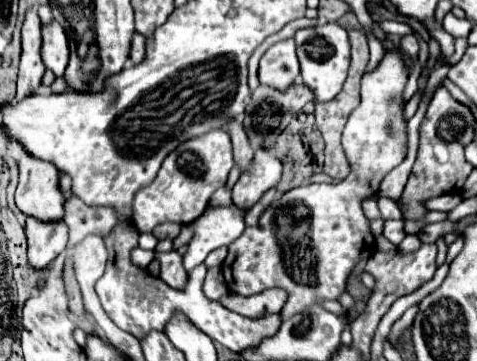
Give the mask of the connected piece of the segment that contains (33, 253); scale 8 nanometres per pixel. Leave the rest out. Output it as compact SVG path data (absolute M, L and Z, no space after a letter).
M27 218L25 234L27 234L27 262L31 268L43 270L65 248L69 228L67 224L61 224L61 228L45 228L45 224L37 224L37 220Z

